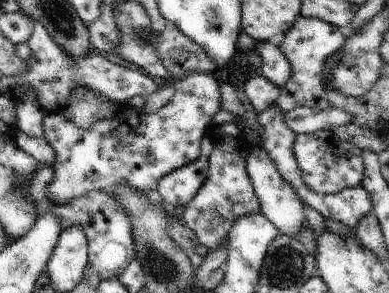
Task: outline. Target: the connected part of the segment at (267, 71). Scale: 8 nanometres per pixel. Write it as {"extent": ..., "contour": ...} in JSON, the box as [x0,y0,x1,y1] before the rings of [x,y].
{"extent":[253,41,291,90],"contour":[[[269,41],[256,42],[253,51],[257,52],[263,61],[260,74],[269,82],[273,82],[273,86],[279,86],[281,90],[289,82],[289,76],[291,76],[291,66],[283,52]]]}

